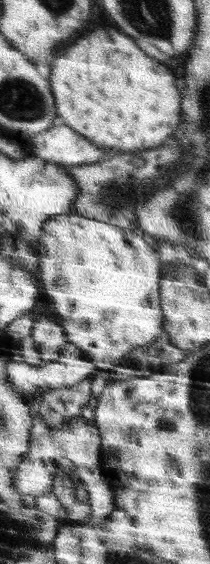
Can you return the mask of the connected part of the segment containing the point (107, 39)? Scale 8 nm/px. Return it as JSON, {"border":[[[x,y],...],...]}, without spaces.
{"border":[[[95,29],[91,35],[79,39],[69,49],[61,51],[53,67],[52,89],[57,91],[59,115],[67,125],[81,131],[99,147],[121,149],[125,153],[143,153],[148,149],[166,147],[181,128],[183,97],[172,69],[147,55],[133,36],[115,29]]]}

